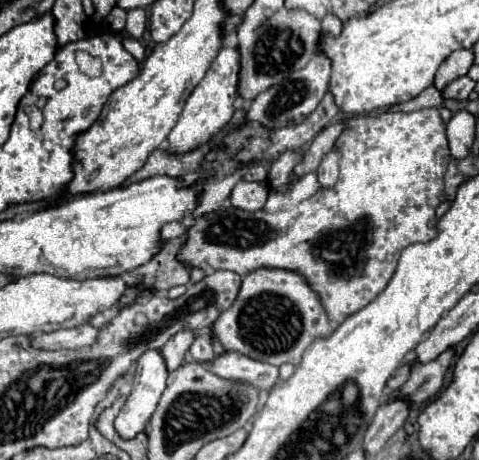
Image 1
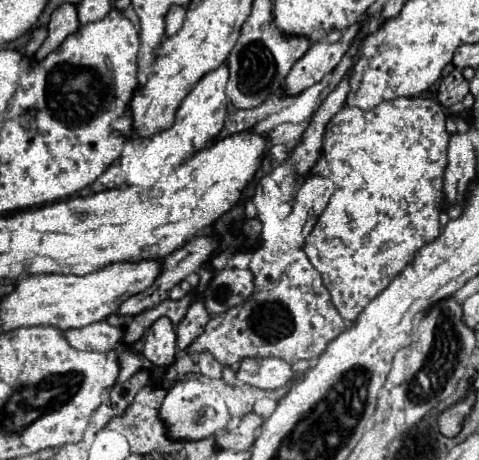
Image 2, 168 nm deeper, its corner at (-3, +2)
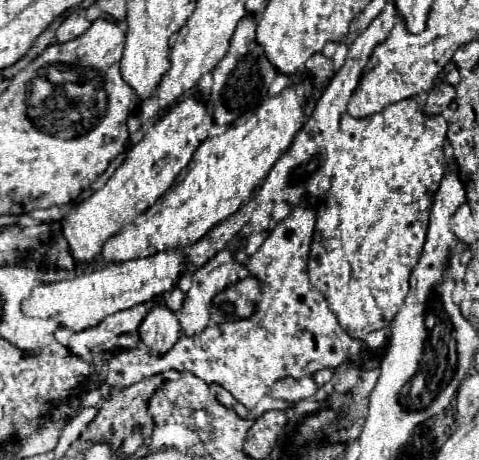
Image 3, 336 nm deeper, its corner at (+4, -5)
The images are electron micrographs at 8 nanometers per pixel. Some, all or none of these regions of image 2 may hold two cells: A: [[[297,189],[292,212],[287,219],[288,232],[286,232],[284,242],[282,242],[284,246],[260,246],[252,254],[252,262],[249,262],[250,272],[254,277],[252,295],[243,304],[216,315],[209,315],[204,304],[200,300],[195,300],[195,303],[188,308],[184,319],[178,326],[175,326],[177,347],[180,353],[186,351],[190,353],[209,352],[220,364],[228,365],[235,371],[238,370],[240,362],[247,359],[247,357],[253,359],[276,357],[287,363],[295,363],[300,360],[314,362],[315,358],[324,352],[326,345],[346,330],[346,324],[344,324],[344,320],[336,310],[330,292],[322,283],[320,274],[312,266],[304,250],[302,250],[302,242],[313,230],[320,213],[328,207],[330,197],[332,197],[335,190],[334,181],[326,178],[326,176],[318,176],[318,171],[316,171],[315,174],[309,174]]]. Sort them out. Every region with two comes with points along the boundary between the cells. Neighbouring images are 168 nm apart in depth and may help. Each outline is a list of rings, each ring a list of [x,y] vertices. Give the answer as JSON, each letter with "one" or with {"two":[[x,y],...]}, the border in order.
{"A":{"two":[[211,315],[203,330],[191,342],[187,350]]}}

